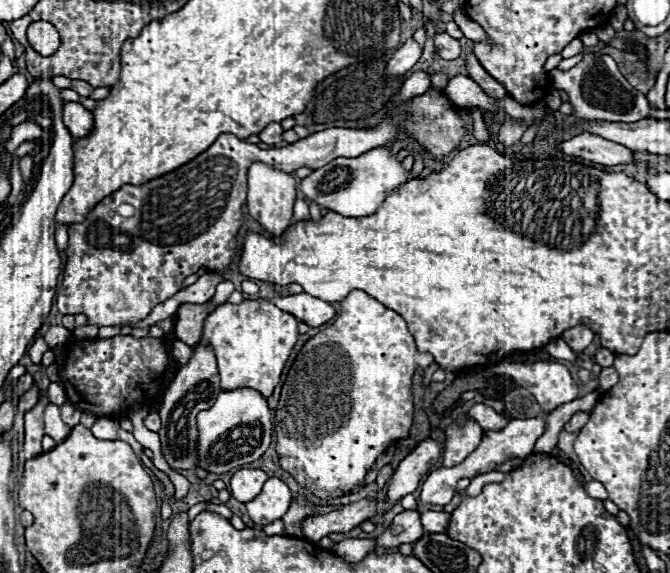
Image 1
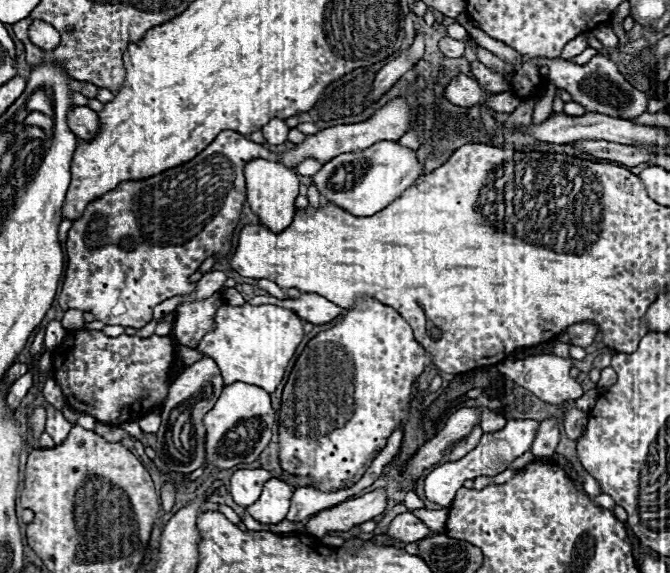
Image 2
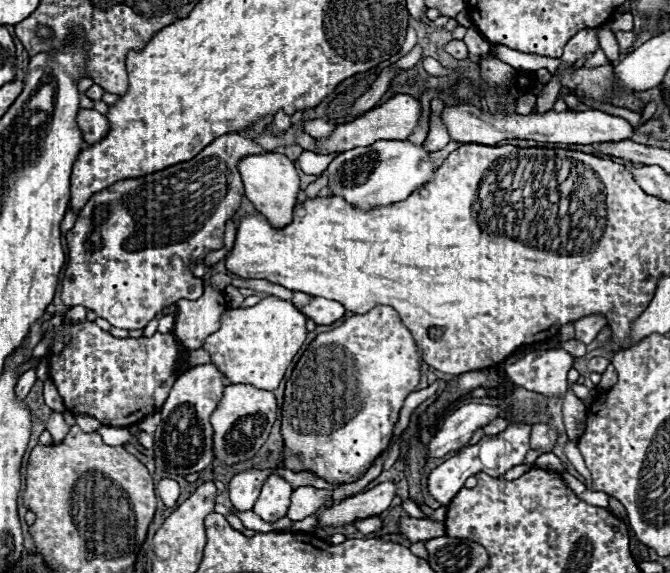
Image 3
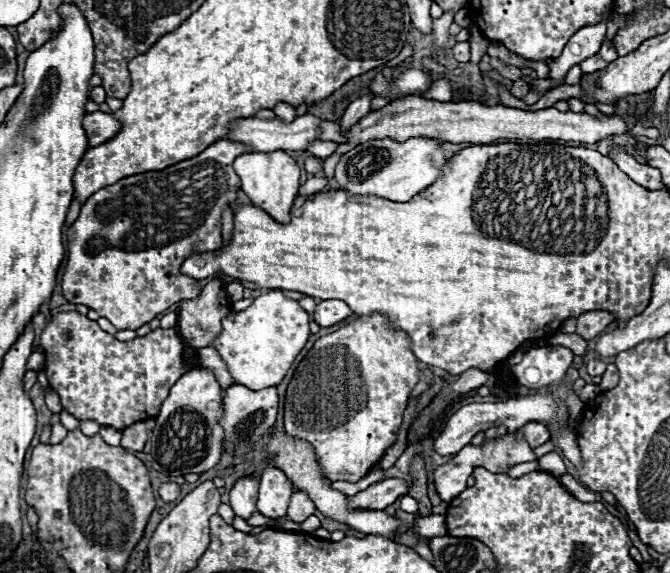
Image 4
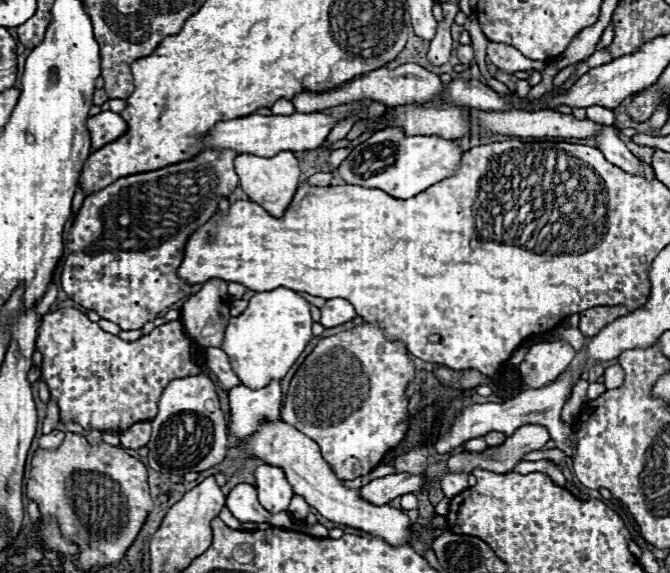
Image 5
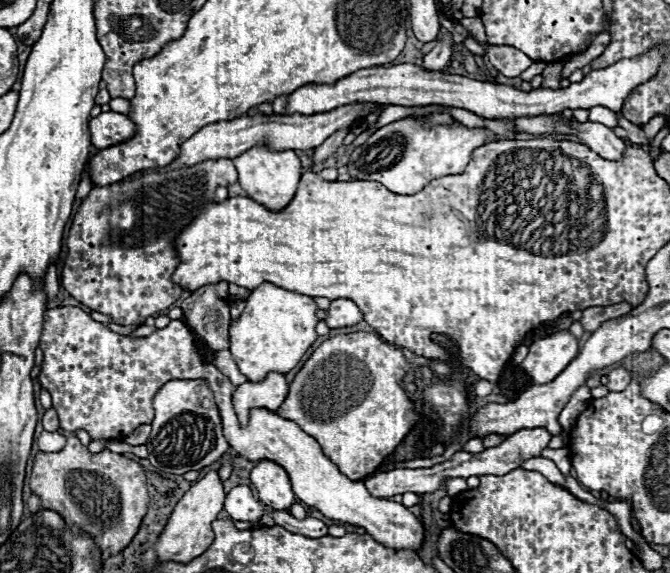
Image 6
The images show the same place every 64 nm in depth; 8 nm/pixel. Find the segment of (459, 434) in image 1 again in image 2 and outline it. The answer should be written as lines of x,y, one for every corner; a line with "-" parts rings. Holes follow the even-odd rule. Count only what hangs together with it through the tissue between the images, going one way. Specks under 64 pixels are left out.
476,426
468,438
464,438
462,442
458,442
452,450
450,450
450,460
460,460
462,456
466,456
472,448
476,448
476,444
480,442
480,436
482,436
482,430
480,426

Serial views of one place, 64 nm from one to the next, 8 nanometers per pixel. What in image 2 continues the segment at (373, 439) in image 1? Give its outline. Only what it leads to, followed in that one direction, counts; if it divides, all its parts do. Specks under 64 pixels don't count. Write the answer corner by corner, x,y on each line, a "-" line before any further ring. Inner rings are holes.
362,300
342,316
342,322
316,334
300,358
284,386
280,406
280,464
288,474
312,476
318,490
334,492
348,488
362,478
376,454
386,446
394,428
408,418
404,410
412,394
412,386
430,364
430,356
412,336
408,322
378,300

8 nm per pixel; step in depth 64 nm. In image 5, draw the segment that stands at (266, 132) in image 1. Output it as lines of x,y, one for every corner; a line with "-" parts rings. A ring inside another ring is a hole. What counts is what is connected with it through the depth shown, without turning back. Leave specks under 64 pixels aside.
280,98
280,100
276,100
276,102
274,102
274,106
272,106
272,114
290,116
290,114
294,114
294,106
292,106
292,102
290,102
290,100

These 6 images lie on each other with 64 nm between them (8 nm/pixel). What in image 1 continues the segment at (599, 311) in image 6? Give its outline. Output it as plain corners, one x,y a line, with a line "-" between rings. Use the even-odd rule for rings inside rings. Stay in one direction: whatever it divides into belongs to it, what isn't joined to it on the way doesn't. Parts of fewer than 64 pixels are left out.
574,326
574,328
564,330
560,338
564,338
574,352
582,352
594,340
594,332
586,326

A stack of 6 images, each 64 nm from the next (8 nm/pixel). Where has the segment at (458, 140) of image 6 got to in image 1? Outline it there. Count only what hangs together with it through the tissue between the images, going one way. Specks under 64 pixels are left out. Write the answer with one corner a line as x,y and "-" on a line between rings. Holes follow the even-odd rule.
388,146
372,148
356,158
336,158
330,164
314,170
310,176
306,176
300,184
302,192
306,194
306,200
316,200
322,208
340,212
344,216
360,218
370,216
380,208
380,204
402,184
408,182
412,170
406,170
404,164
398,160
398,154
392,152

